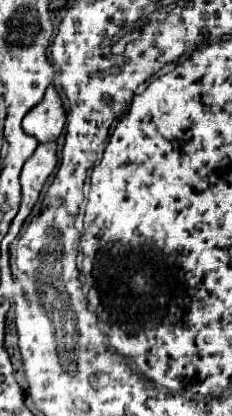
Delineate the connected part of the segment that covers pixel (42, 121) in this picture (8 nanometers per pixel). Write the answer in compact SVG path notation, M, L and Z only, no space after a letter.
M49 85L43 101L35 105L23 119L23 131L37 139L39 145L57 141L65 127L65 109L53 85Z

